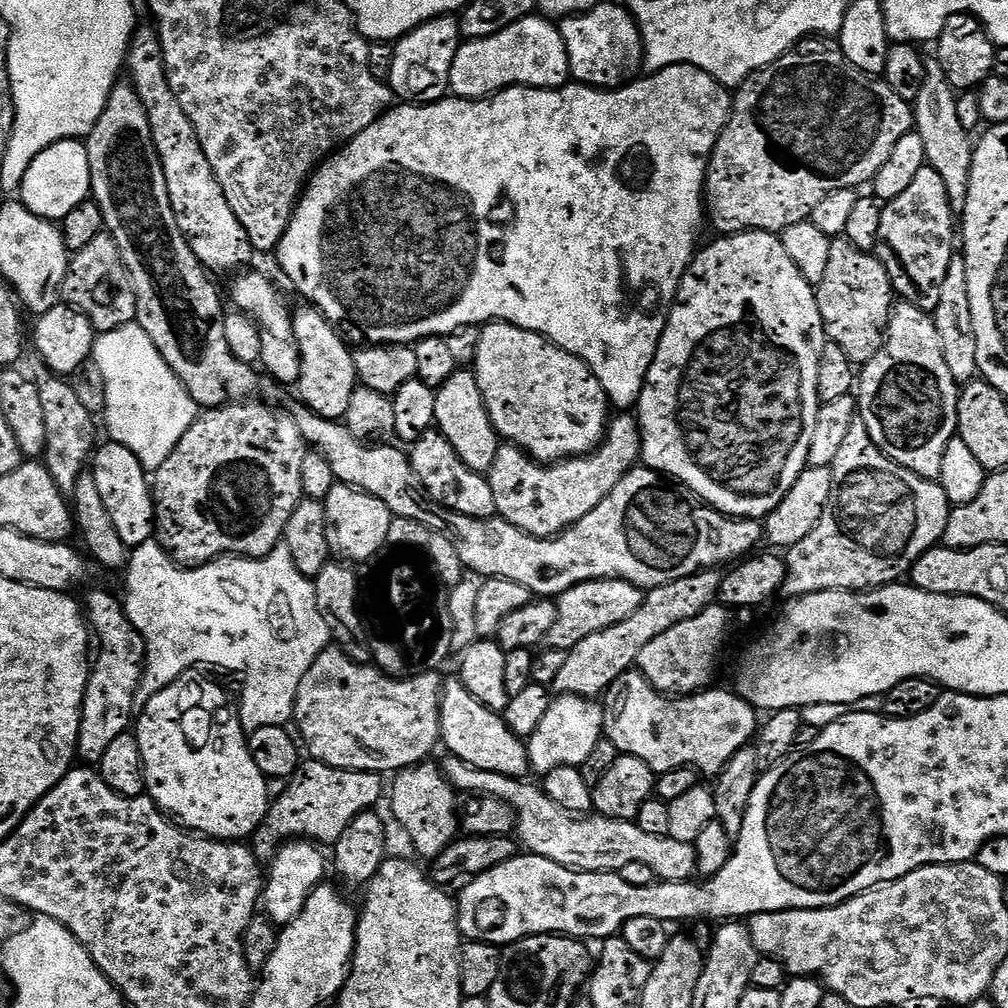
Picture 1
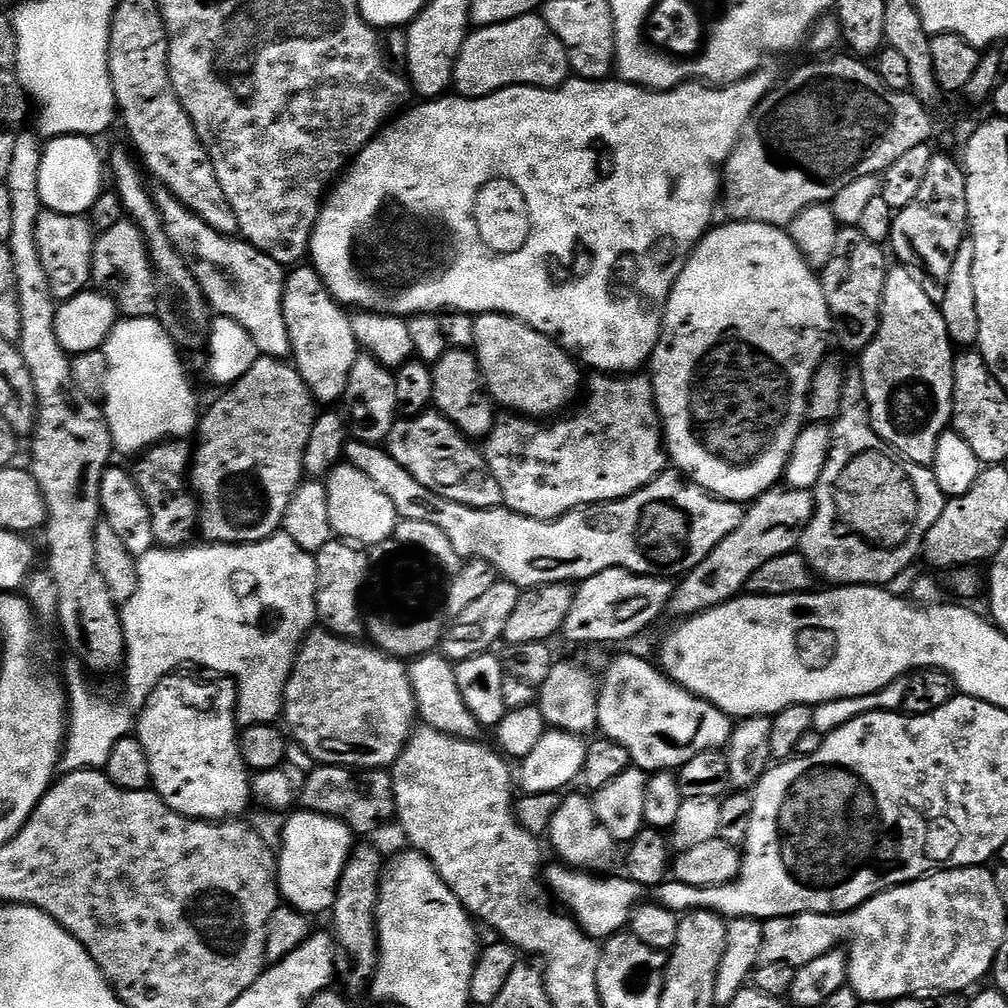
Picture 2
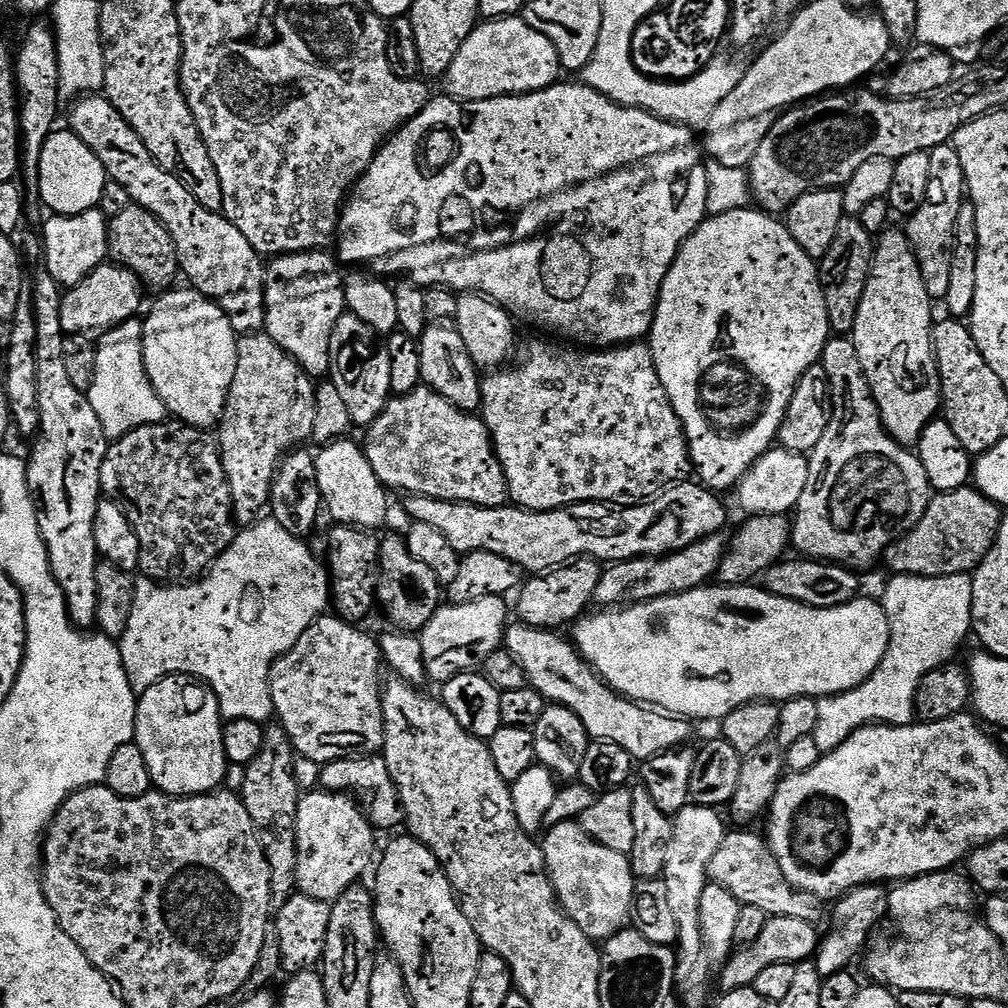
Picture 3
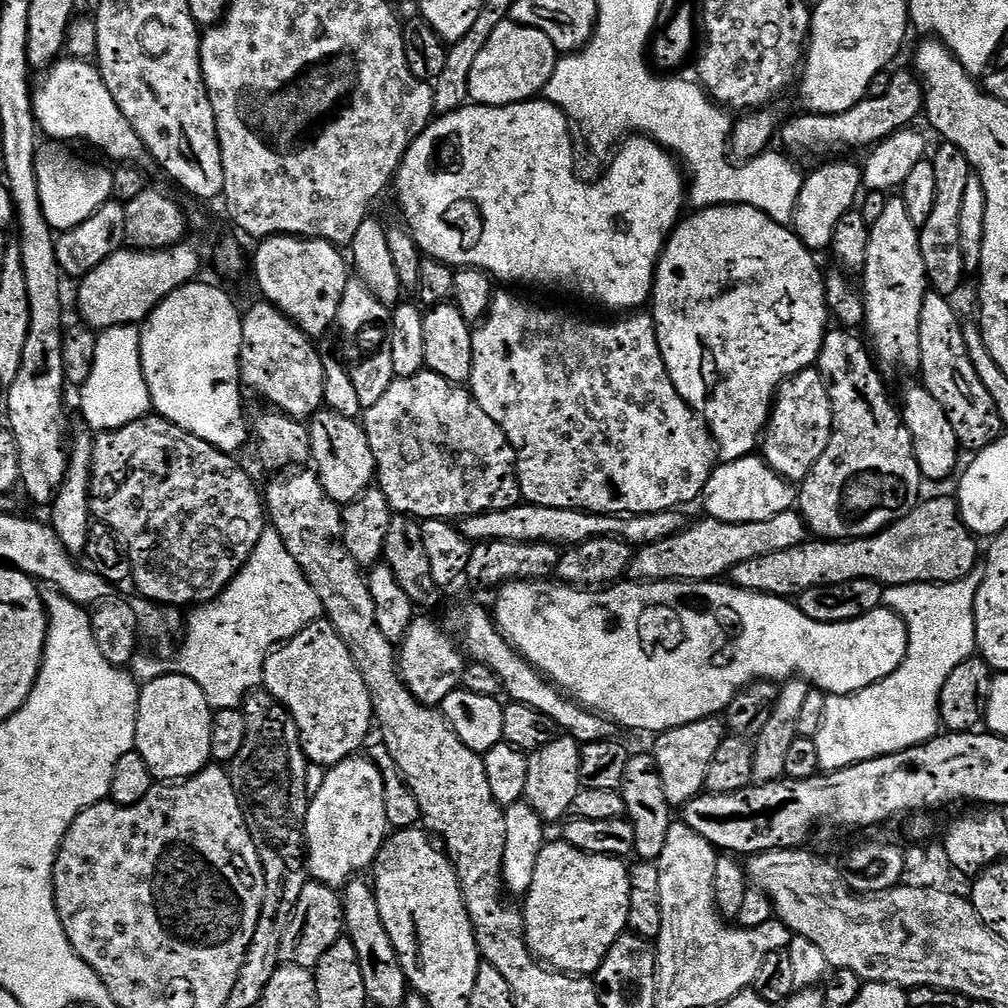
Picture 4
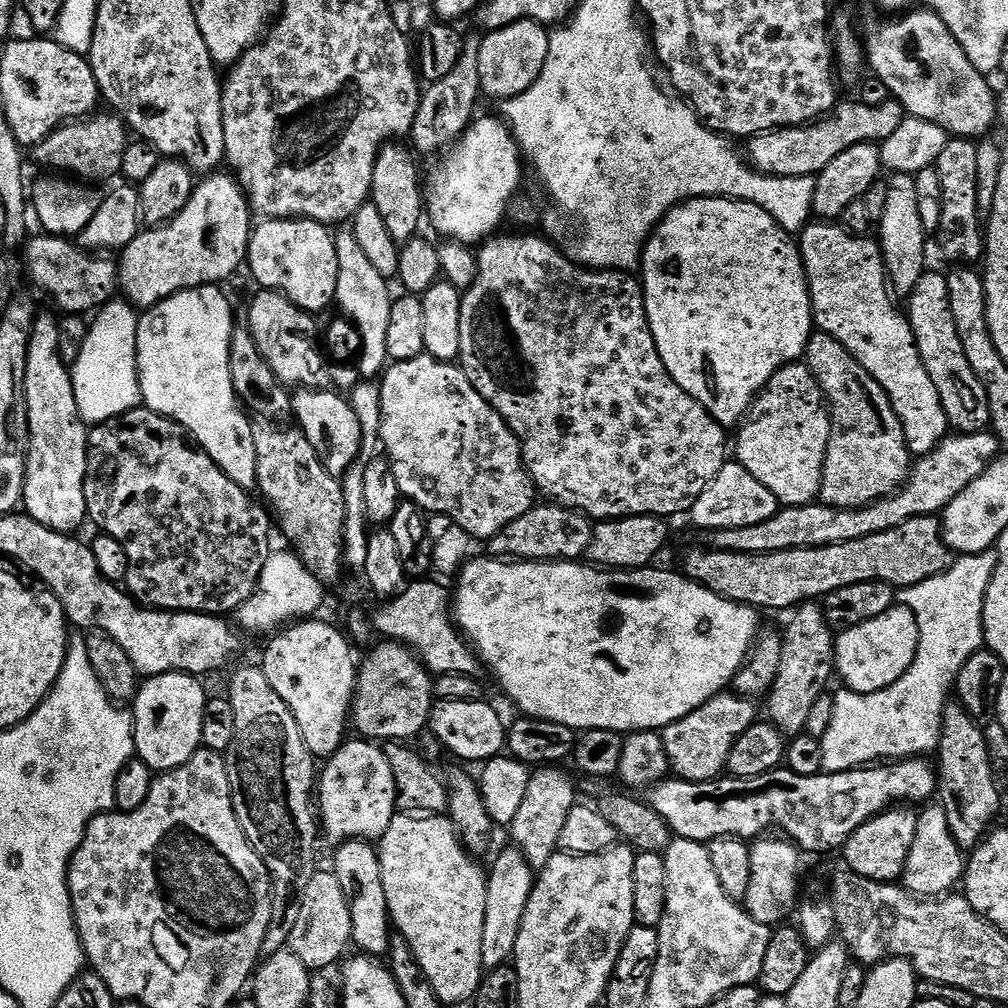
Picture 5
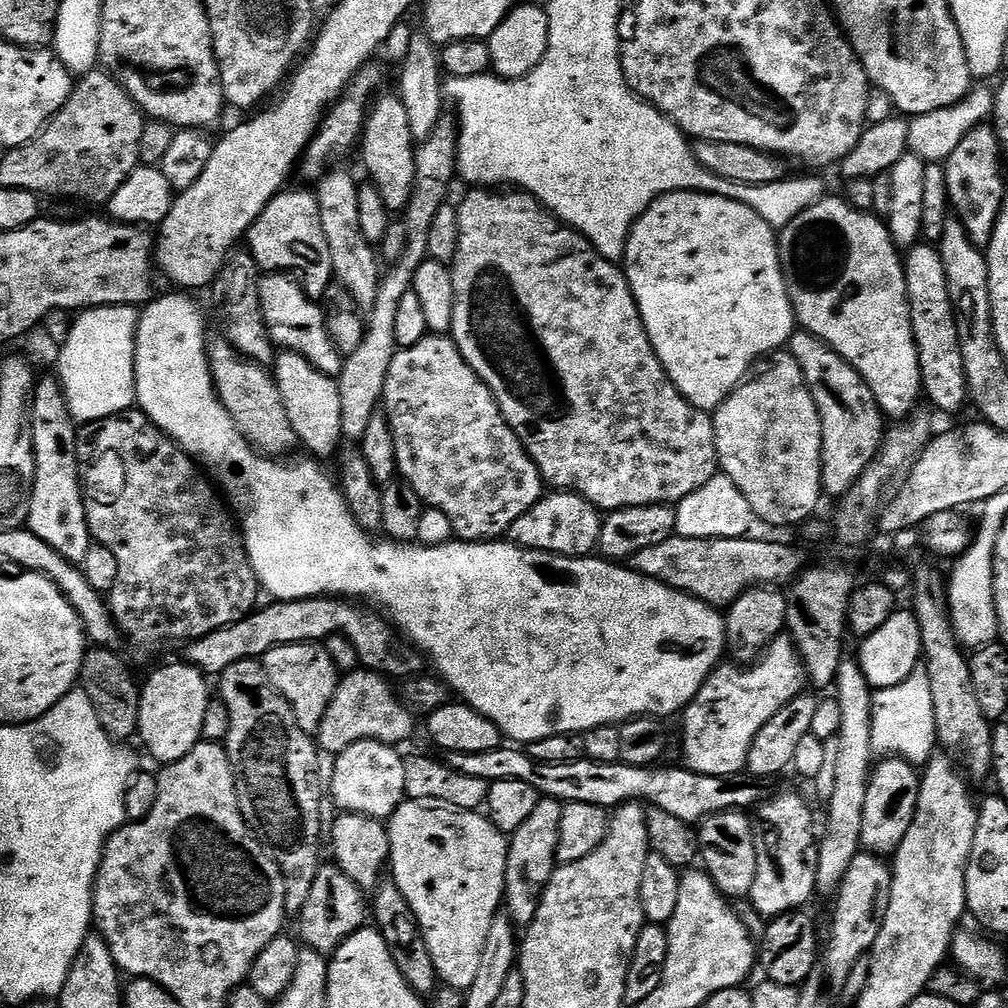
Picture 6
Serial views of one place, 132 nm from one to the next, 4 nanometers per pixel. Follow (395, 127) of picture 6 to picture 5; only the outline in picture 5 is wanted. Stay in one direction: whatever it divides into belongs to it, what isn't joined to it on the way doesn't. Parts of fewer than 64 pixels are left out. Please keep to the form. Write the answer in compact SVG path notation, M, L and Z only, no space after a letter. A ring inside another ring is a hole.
M389 142L374 162L370 202L378 206L378 211L382 213L386 230L390 230L390 238L394 238L394 242L401 246L417 236L421 231L420 223L426 220L426 188L422 178L420 182L420 168L415 159L417 157L407 143Z

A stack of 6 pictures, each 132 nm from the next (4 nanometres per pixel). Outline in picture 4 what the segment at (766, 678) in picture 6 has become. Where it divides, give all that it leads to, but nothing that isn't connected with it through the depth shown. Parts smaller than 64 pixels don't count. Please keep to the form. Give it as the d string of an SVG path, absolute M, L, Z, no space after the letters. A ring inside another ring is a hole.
M709 718L690 722L686 726L671 728L655 737L656 745L650 748L650 754L656 759L658 774L662 778L662 790L666 790L666 802L673 809L683 809L685 804L705 791L706 770L710 770L710 758L722 746L726 728L719 719Z

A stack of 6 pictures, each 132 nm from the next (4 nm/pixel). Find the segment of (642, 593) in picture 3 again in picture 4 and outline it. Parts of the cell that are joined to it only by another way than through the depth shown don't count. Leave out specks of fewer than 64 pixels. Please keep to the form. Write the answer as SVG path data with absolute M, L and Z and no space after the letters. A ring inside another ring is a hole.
M799 511L778 514L766 522L735 524L703 518L697 524L689 523L681 532L662 538L658 542L641 544L632 553L627 579L632 582L653 580L687 580L689 582L716 582L727 577L738 562L762 558L778 550L790 550L805 543L810 533L808 524Z

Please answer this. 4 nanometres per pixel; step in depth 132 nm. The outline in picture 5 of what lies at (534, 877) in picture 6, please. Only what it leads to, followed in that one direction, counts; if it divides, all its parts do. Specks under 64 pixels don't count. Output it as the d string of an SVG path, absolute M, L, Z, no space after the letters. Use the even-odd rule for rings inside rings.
M540 766L530 778L530 786L522 797L522 806L510 826L511 843L528 859L528 867L539 870L556 855L562 838L562 826L566 823L566 814L578 803L576 784L564 773L560 766Z

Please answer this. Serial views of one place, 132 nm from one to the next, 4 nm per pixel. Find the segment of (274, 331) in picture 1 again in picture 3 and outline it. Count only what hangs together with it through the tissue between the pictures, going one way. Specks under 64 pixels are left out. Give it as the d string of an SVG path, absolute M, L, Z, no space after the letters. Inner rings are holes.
M88 94L77 99L73 104L76 105L73 106L72 113L68 116L69 122L72 123L69 124L71 132L82 142L86 142L90 150L94 150L98 162L102 162L107 179L118 182L118 186L126 186L126 194L130 194L133 204L150 210L150 214L154 214L154 218L158 218L162 226L170 230L170 238L174 238L178 250L178 262L183 279L188 279L189 281L185 281L195 291L201 292L207 300L213 300L228 315L230 326L236 333L251 334L261 331L266 318L264 309L266 264L260 253L254 250L254 246L250 246L250 242L242 238L242 230L238 230L238 226L230 223L220 212L206 210L206 206L202 206L198 198L194 198L194 194L186 190L186 186L176 175L168 172L156 160L153 160L150 150L146 150L146 142L142 142L142 138L134 134L134 126L130 126L130 122L126 122L126 118L118 114L118 110L109 102L107 96Z

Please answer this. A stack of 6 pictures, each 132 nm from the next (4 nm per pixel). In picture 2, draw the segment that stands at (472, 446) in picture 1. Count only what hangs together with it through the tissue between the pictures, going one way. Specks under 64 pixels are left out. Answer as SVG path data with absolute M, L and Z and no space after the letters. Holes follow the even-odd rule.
M454 348L447 352L432 368L432 381L432 404L435 411L441 412L462 435L473 442L480 442L492 433L498 412L484 387L480 365L476 363L475 355L471 351Z

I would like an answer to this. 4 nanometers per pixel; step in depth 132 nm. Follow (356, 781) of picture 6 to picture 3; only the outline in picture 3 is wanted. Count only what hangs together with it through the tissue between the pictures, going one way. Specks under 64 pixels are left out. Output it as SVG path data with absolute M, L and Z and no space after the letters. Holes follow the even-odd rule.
M305 791L298 806L296 885L301 895L331 902L353 887L366 868L371 867L377 833L365 816L363 807L351 795L315 791Z

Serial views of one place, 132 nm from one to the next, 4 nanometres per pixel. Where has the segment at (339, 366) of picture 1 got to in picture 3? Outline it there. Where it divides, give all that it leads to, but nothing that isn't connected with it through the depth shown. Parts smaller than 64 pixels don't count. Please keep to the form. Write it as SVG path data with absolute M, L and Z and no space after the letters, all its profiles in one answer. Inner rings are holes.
M327 251L291 252L285 256L278 256L267 261L264 269L264 319L263 331L287 356L293 356L302 366L307 376L324 378L329 375L332 366L332 351L330 350L330 338L334 334L334 326L338 326L338 318L346 315L344 306L345 277L340 276L342 271L335 255Z

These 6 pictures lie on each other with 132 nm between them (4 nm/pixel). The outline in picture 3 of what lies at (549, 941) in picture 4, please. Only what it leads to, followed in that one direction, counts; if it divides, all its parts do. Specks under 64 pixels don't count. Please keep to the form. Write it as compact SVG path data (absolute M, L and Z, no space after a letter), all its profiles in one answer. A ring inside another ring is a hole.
M575 820L549 828L543 836L544 865L548 867L552 889L556 891L560 907L578 926L578 930L582 930L582 934L589 936L593 942L603 942L625 927L632 911L632 899L638 883L636 877L632 875L632 867L627 856L618 854L618 850L610 850L607 846L594 842L594 838L590 838L590 834L586 834L586 830L582 830L580 823Z

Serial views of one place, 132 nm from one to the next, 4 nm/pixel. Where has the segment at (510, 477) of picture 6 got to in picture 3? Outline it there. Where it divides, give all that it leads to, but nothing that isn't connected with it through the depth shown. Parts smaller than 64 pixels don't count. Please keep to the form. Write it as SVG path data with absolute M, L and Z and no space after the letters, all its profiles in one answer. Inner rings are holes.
M421 386L404 396L393 395L373 424L367 425L368 437L362 447L374 474L385 488L411 494L429 496L435 500L456 500L460 504L477 504L480 508L502 508L509 503L506 474L496 457L492 435L479 415L458 410L435 390Z

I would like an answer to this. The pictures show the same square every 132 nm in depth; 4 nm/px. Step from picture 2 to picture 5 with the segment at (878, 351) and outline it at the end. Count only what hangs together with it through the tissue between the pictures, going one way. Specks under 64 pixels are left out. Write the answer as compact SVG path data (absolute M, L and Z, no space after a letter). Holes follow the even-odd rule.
M896 174L888 180L886 214L882 214L878 228L880 228L878 243L884 255L888 283L897 297L906 298L914 290L914 286L918 286L918 278L922 278L926 270L924 264L926 233L922 226L922 217L918 215L918 186L915 175Z

